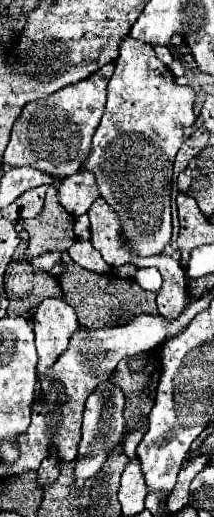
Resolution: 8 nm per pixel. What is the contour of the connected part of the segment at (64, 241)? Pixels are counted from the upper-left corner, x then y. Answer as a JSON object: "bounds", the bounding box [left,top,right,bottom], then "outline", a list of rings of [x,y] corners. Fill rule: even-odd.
{"bounds":[23,186,75,256],"outline":[[[51,186],[45,196],[43,212],[23,224],[29,234],[29,252],[39,256],[49,250],[67,250],[73,246],[75,218],[63,210],[57,200],[57,188]]]}

